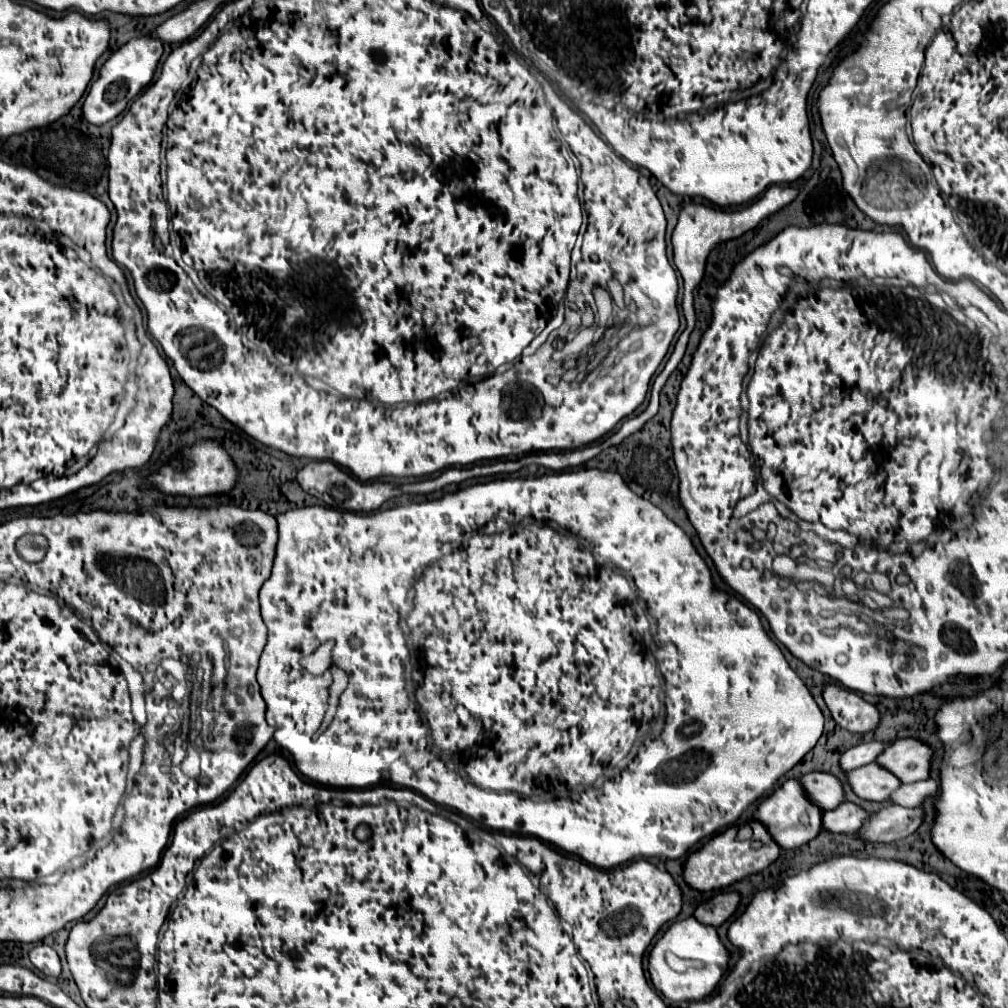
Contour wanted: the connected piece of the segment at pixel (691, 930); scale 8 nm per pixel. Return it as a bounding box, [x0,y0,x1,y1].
[649,918,729,1002]

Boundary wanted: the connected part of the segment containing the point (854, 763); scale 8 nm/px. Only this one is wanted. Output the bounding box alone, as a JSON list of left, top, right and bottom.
[839,742,887,772]

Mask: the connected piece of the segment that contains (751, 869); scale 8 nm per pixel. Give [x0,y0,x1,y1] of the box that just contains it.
[683,822,781,892]

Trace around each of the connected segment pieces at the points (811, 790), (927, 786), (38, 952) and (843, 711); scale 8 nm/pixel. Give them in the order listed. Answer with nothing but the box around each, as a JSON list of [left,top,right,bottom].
[[799,772,843,810],[889,778,939,808],[29,946,61,978],[823,684,879,734]]

